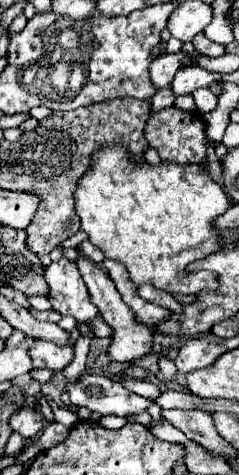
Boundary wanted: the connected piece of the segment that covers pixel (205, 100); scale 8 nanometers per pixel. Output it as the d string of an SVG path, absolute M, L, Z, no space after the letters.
M198 90L198 92L194 92L192 94L194 96L194 100L196 100L196 108L200 110L200 112L210 112L210 110L214 110L216 108L216 96L212 94L212 92L202 92L202 90Z

